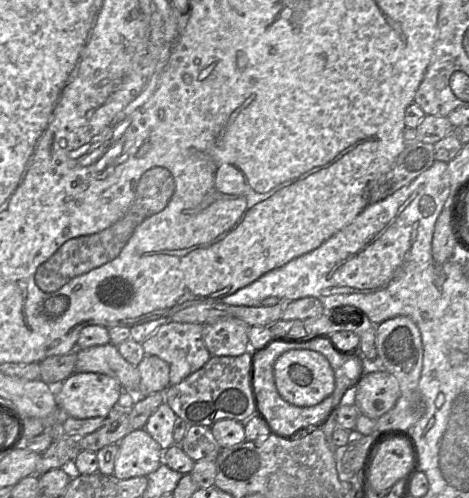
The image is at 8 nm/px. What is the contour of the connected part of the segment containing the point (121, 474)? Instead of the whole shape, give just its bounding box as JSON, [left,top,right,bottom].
[113,428,163,480]

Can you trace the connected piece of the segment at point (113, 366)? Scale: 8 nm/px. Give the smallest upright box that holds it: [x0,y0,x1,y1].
[74,343,140,395]

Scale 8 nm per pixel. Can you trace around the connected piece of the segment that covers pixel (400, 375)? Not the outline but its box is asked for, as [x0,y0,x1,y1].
[375,316,423,393]

